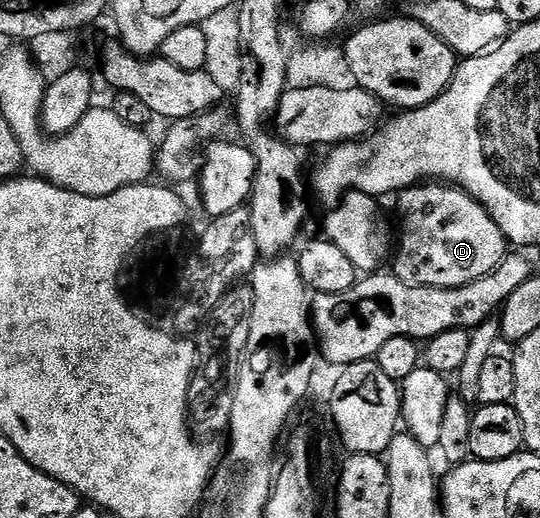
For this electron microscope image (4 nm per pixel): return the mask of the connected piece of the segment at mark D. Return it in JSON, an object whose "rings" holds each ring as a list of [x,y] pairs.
{"rings":[[[425,181],[399,192],[399,199],[400,248],[397,251],[395,248],[396,264],[390,267],[390,271],[403,283],[463,285],[470,281],[478,281],[478,277],[483,275],[489,275],[504,260],[506,240],[502,229],[498,229],[488,210],[479,201],[460,187],[443,181]]]}

